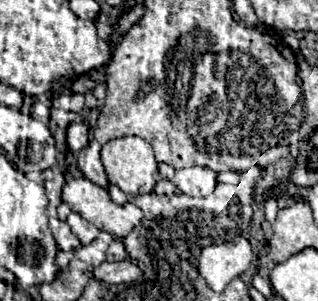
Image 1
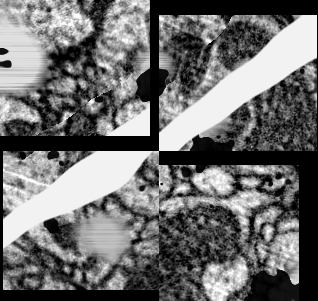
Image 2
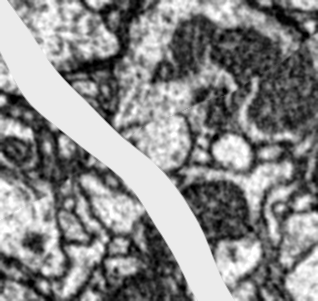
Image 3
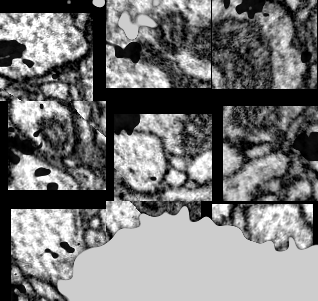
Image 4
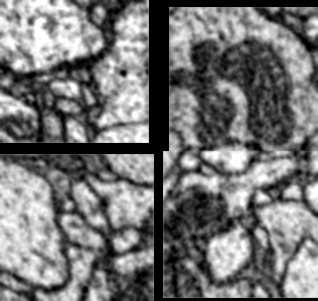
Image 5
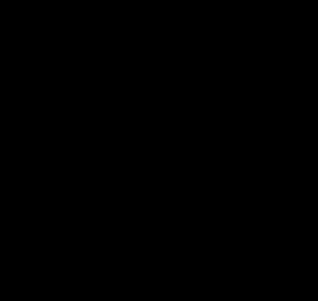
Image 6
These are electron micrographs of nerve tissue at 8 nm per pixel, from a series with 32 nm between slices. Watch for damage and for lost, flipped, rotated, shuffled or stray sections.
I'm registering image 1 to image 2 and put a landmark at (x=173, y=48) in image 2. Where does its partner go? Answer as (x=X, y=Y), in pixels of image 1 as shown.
(x=180, y=45)

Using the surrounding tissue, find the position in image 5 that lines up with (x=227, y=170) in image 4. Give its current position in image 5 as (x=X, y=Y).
(x=230, y=168)

